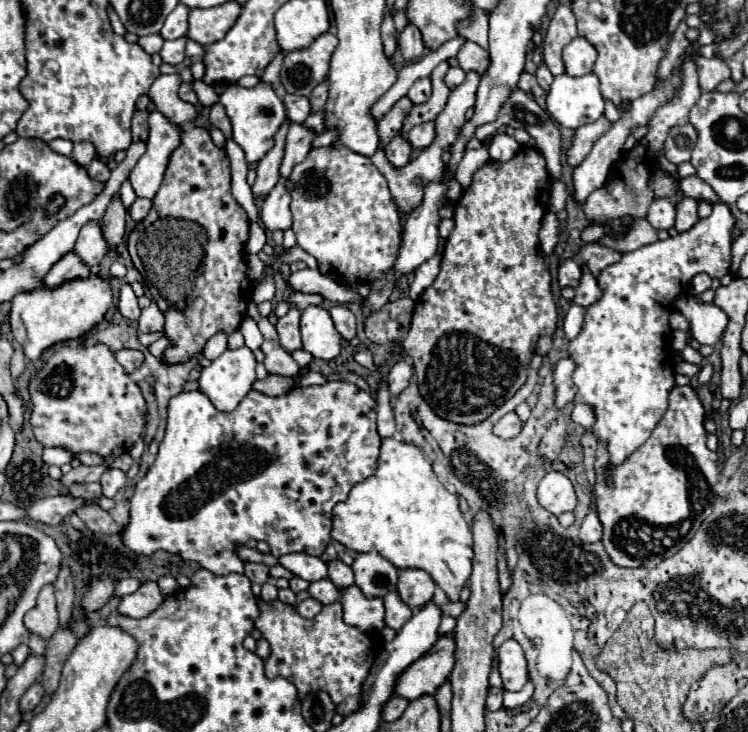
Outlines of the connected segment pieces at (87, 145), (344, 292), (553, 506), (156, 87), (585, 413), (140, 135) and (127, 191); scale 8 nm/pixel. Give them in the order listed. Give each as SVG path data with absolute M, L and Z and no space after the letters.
M79 142L79 144L73 144L73 152L69 156L75 164L87 168L91 164L91 160L95 158L95 148L91 142Z
M305 268L305 270L297 270L297 272L291 272L289 278L287 278L287 284L297 290L297 292L317 292L321 294L323 298L331 300L331 302L339 302L339 304L345 304L345 302L353 302L357 300L357 292L351 290L349 286L343 286L343 284L337 284L335 280L331 280L329 276L321 274L319 270L311 270L311 268Z
M549 470L543 480L539 482L539 504L549 510L551 514L559 516L563 512L571 512L577 504L577 496L575 496L575 490L573 490L573 484L571 480L561 474L561 472L555 472L555 470Z
M161 74L149 88L147 96L157 106L157 110L167 116L173 124L189 124L197 116L197 108L189 102L179 100L177 90L181 86L179 74Z
M575 404L573 406L573 412L571 412L571 420L579 426L583 426L585 430L591 428L591 424L595 422L595 414L593 414L593 408L587 406L587 404Z
M137 112L133 116L133 122L131 122L131 130L133 130L133 140L135 142L145 142L147 140L147 118L149 118L149 112Z
M127 180L123 182L123 186L121 186L121 190L119 190L119 198L121 198L121 202L123 202L125 208L131 208L131 204L133 204L135 198L137 198L137 194L133 192L133 188L131 188L131 184L129 184Z

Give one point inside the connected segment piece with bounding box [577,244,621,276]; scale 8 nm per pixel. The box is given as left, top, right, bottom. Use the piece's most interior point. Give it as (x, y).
(595, 259)

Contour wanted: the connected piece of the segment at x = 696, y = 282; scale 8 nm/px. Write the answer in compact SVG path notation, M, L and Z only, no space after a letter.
M697 274L693 280L691 280L691 292L693 294L703 294L705 290L711 288L711 278L707 274Z

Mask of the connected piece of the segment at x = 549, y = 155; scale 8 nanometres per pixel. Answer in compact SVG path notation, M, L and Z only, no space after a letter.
M513 88L511 94L509 94L509 98L505 100L503 108L499 110L497 120L491 122L491 124L483 124L483 126L475 128L475 136L477 136L479 140L485 140L485 138L493 136L493 134L495 134L499 128L503 128L503 126L525 128L525 130L537 140L537 150L545 156L549 174L551 174L555 180L561 176L561 134L559 134L559 128L557 128L557 124L551 120L551 116L549 116L543 108L539 108L539 104L533 100L533 96L527 96L523 90Z

